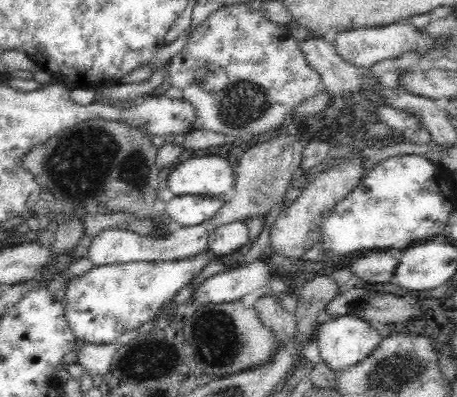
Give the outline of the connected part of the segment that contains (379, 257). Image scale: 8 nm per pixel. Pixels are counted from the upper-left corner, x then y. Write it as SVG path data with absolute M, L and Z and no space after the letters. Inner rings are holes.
M365 251L350 269L364 283L386 283L392 281L392 273L396 269L397 260L386 251Z

